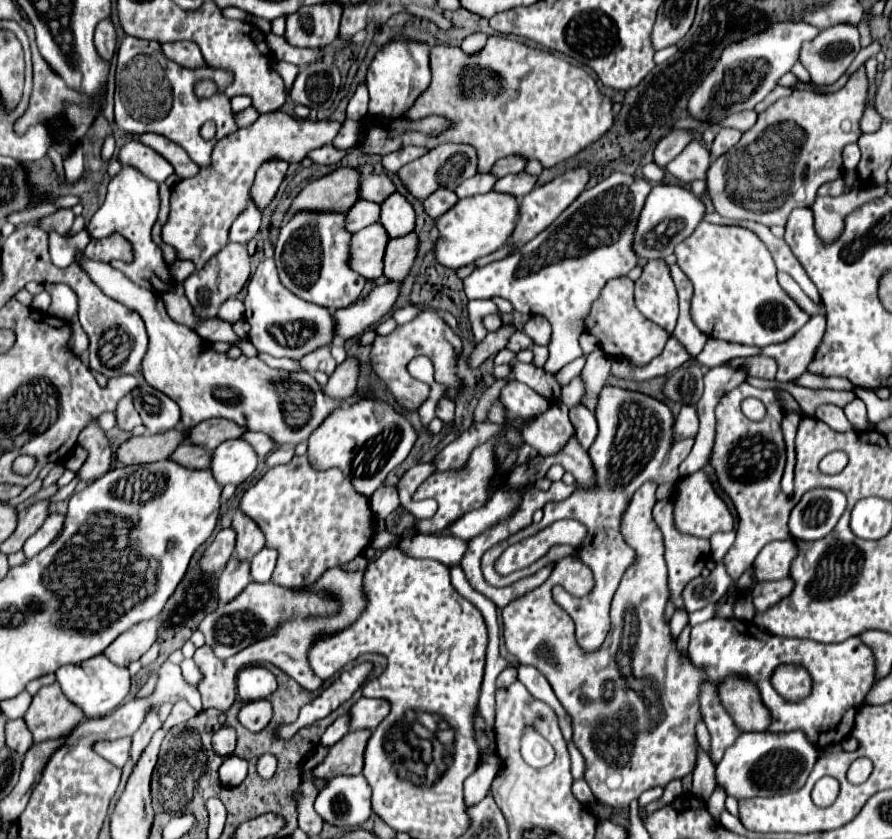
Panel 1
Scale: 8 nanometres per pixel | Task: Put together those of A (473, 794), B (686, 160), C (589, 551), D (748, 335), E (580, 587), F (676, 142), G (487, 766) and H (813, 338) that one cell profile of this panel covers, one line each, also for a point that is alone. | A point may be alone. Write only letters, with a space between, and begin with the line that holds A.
A G
B
C
D
E
F
H

